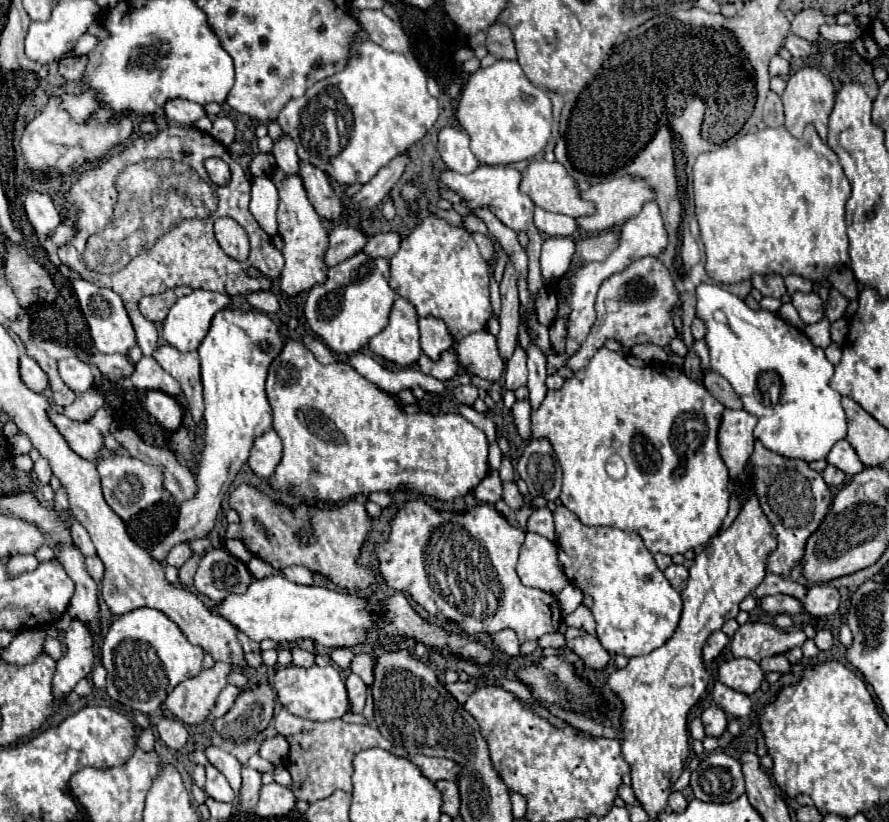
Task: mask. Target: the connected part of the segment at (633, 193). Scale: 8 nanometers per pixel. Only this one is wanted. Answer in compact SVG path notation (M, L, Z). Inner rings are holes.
M612 178L612 180L604 180L600 184L590 186L586 192L582 192L584 200L590 200L594 204L594 216L582 216L576 220L578 228L582 228L584 232L592 232L592 234L600 234L604 230L610 230L614 226L624 224L628 218L636 216L640 212L640 208L644 206L644 202L654 200L654 190L644 182L644 180L634 180L634 178Z

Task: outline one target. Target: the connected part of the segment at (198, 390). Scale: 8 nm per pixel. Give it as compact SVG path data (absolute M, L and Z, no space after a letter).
M160 346L154 354L156 362L172 374L184 392L184 400L188 404L188 414L192 422L196 424L196 430L200 430L204 402L202 402L202 382L200 382L200 362L198 352L178 352L172 346Z

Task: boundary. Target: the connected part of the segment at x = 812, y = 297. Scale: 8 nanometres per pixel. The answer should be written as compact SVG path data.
M794 292L792 306L798 310L804 324L816 324L824 318L824 302L820 300L820 296L816 292L810 292L810 294Z

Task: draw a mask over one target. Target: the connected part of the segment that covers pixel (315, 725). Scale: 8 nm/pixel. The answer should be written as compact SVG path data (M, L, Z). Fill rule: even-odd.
M278 708L274 716L274 726L290 742L286 768L292 774L292 790L298 800L316 802L330 796L334 790L352 792L352 758L360 750L382 748L394 752L394 746L380 734L380 730L366 724L346 724L342 720L310 722L292 716L286 708Z

